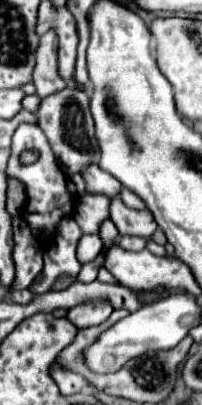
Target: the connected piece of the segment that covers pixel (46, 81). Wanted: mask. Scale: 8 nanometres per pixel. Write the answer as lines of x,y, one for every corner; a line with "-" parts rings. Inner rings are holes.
48,29
44,35
40,35
40,45
36,49
36,67
32,73
38,97
56,93
64,85
64,81
58,77
56,71
56,49
58,49
58,35
54,29

